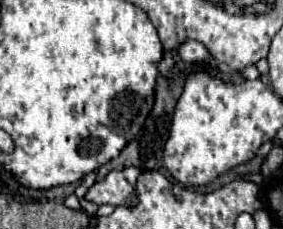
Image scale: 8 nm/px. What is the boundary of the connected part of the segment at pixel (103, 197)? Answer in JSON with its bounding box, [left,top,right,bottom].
[85,167,141,205]

